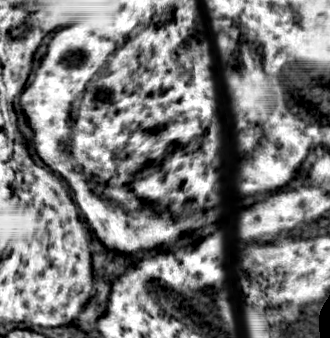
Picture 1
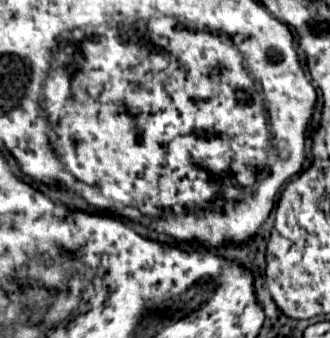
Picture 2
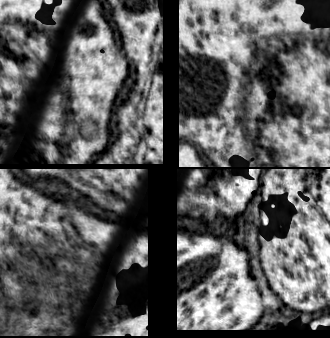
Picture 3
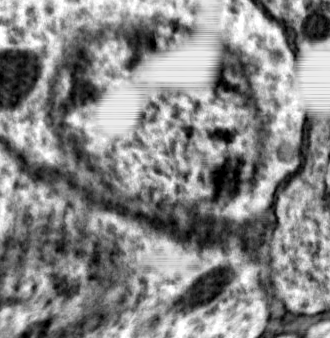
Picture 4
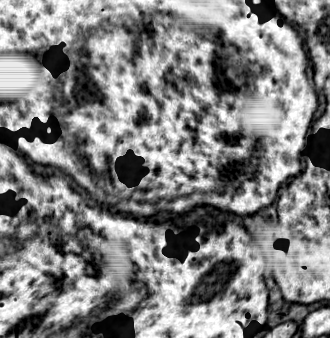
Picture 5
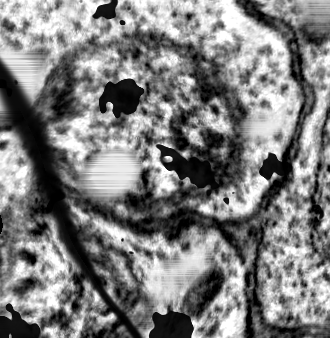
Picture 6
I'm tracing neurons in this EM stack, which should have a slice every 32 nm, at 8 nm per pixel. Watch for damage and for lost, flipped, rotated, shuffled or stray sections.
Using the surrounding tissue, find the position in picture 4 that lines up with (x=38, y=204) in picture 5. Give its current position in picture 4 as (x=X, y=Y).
(x=33, y=199)

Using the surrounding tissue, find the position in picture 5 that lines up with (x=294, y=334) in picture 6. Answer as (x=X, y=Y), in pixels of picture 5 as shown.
(x=315, y=306)

